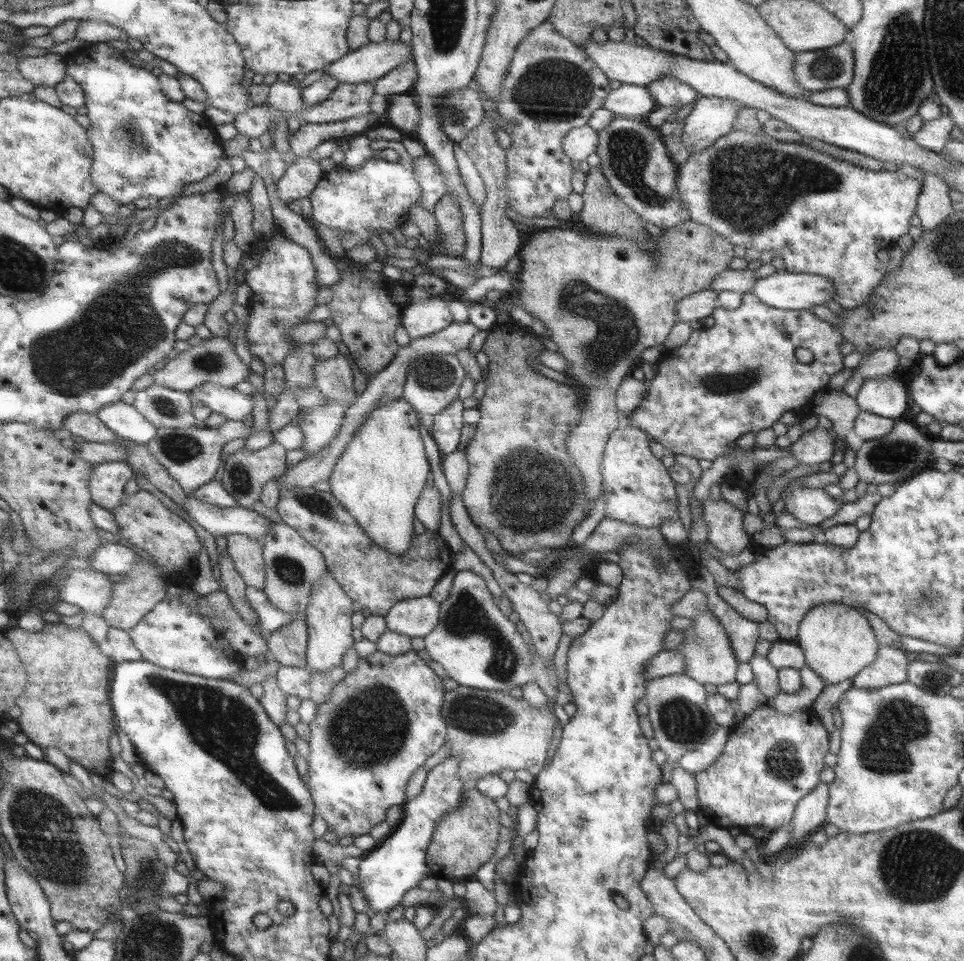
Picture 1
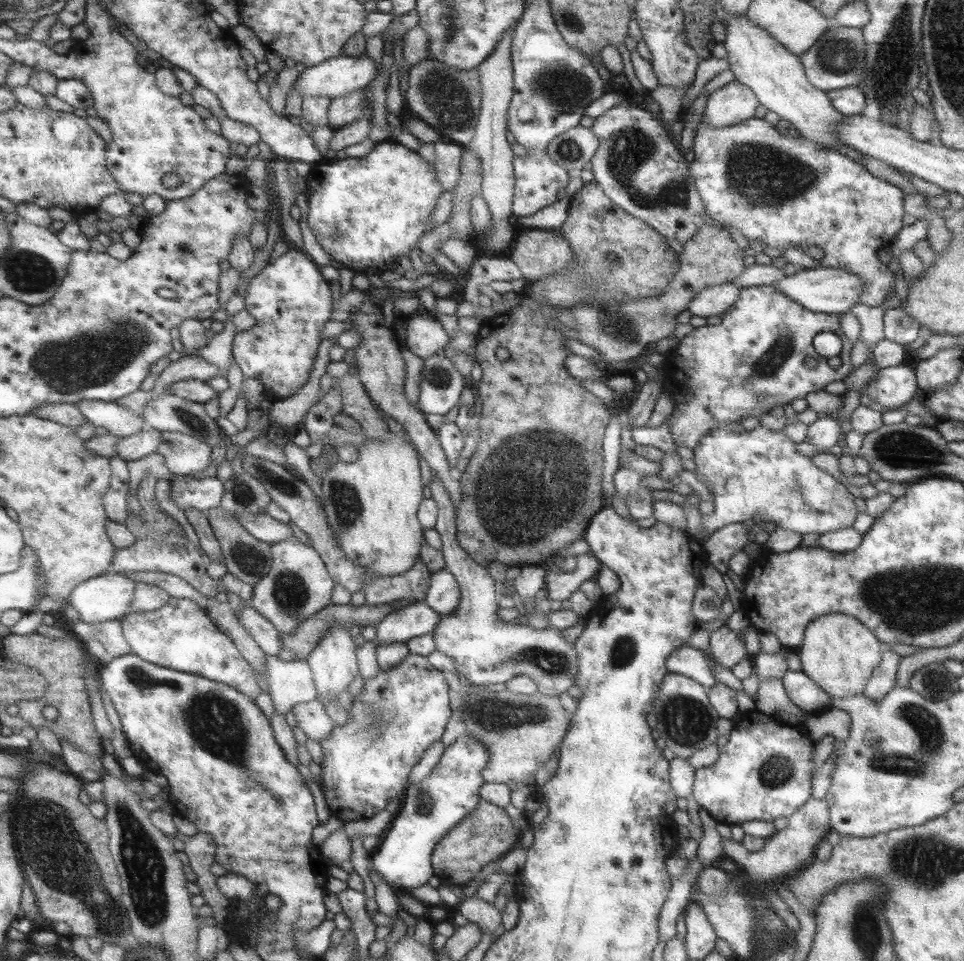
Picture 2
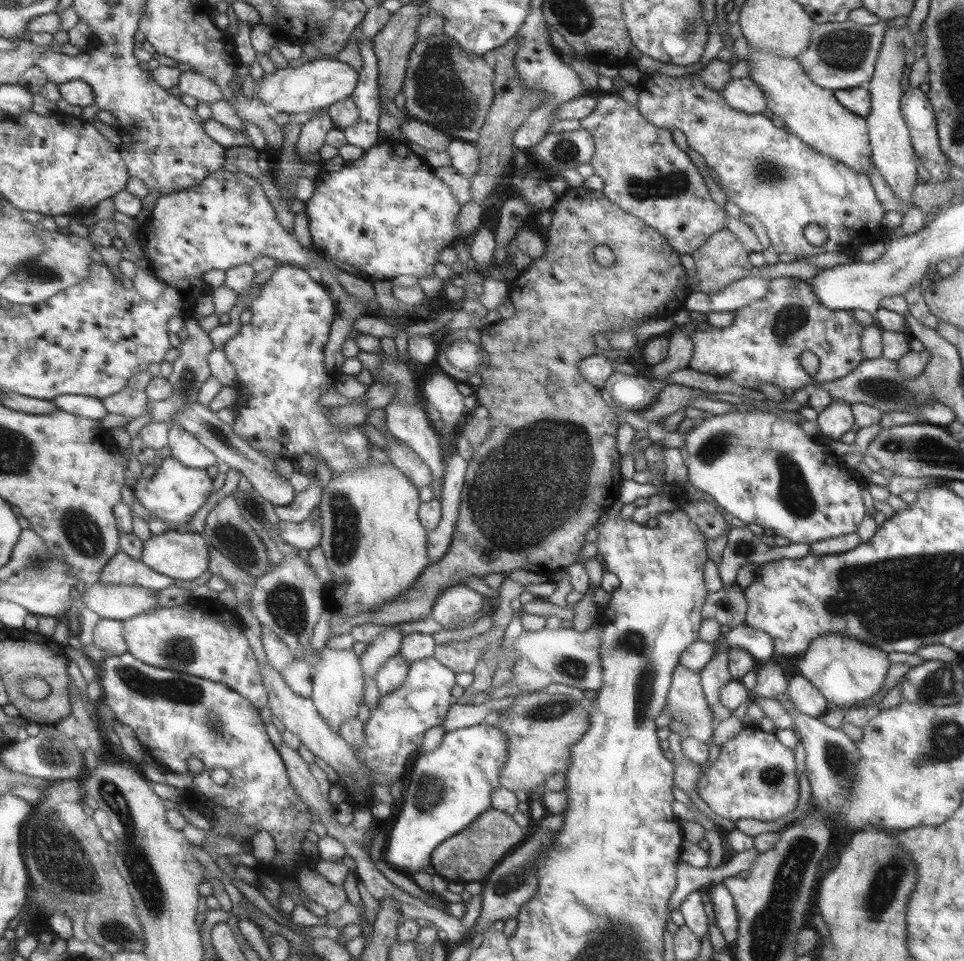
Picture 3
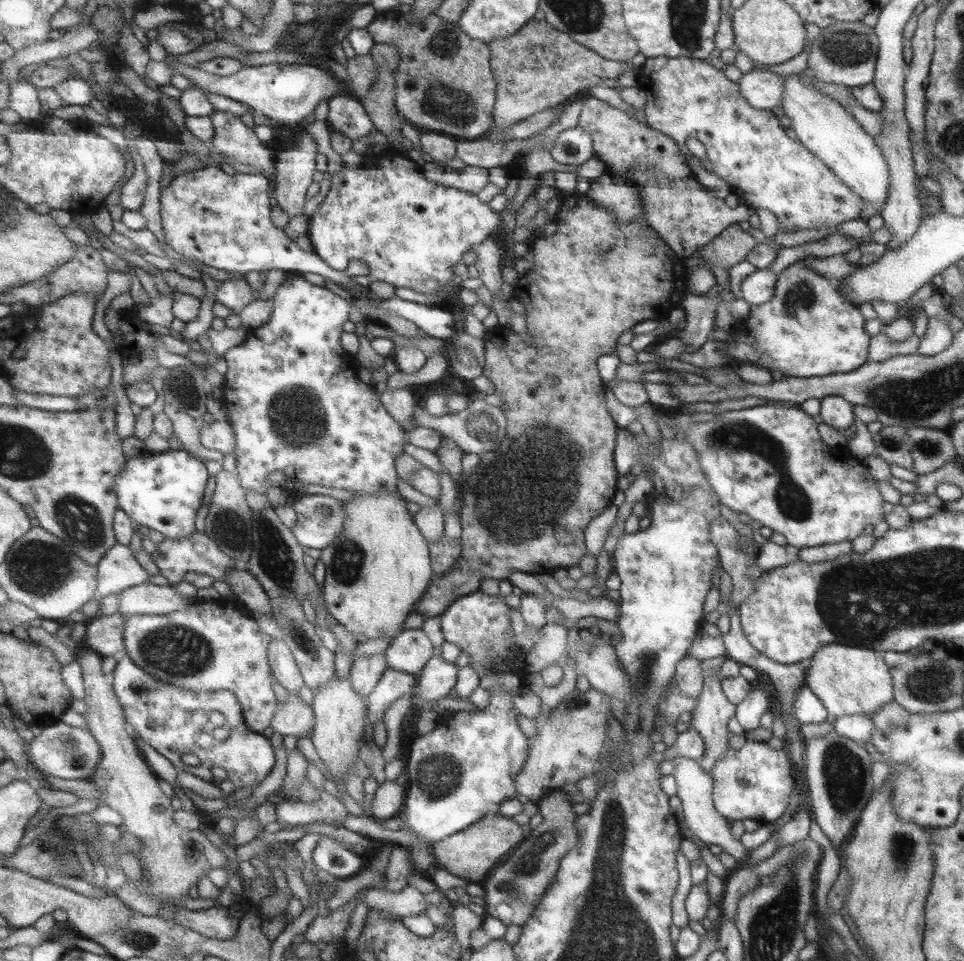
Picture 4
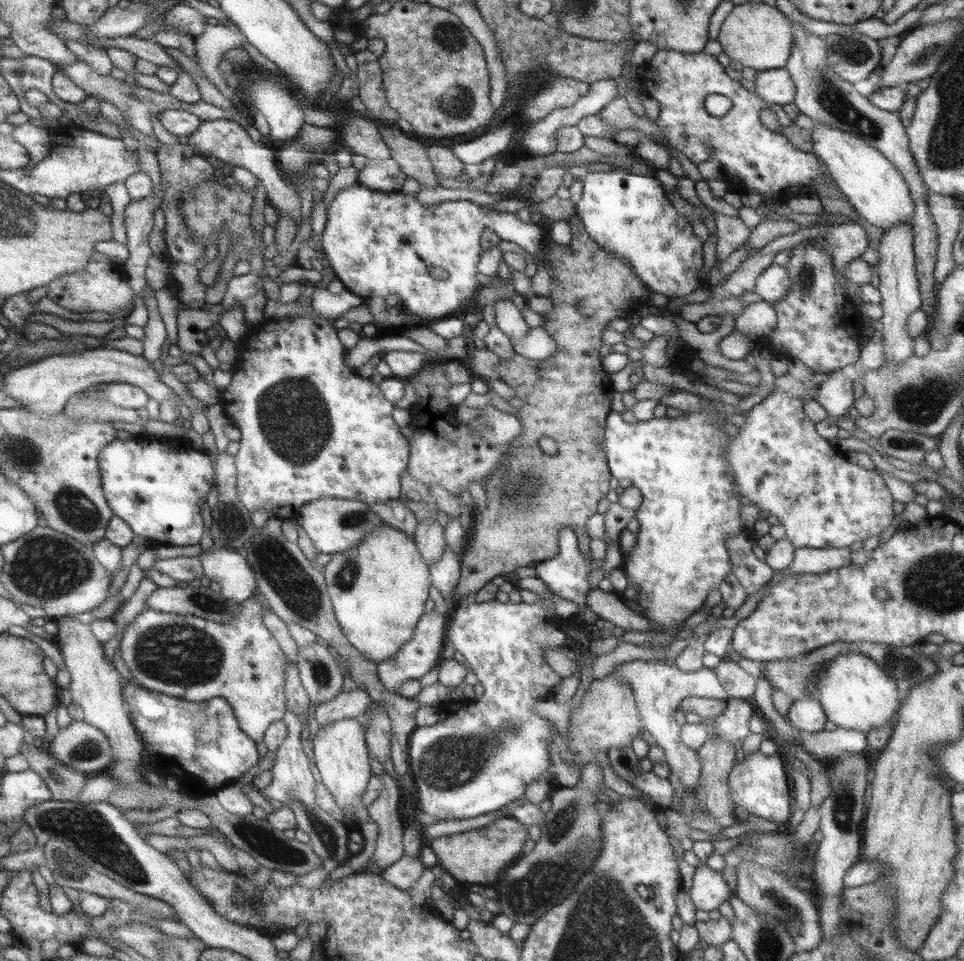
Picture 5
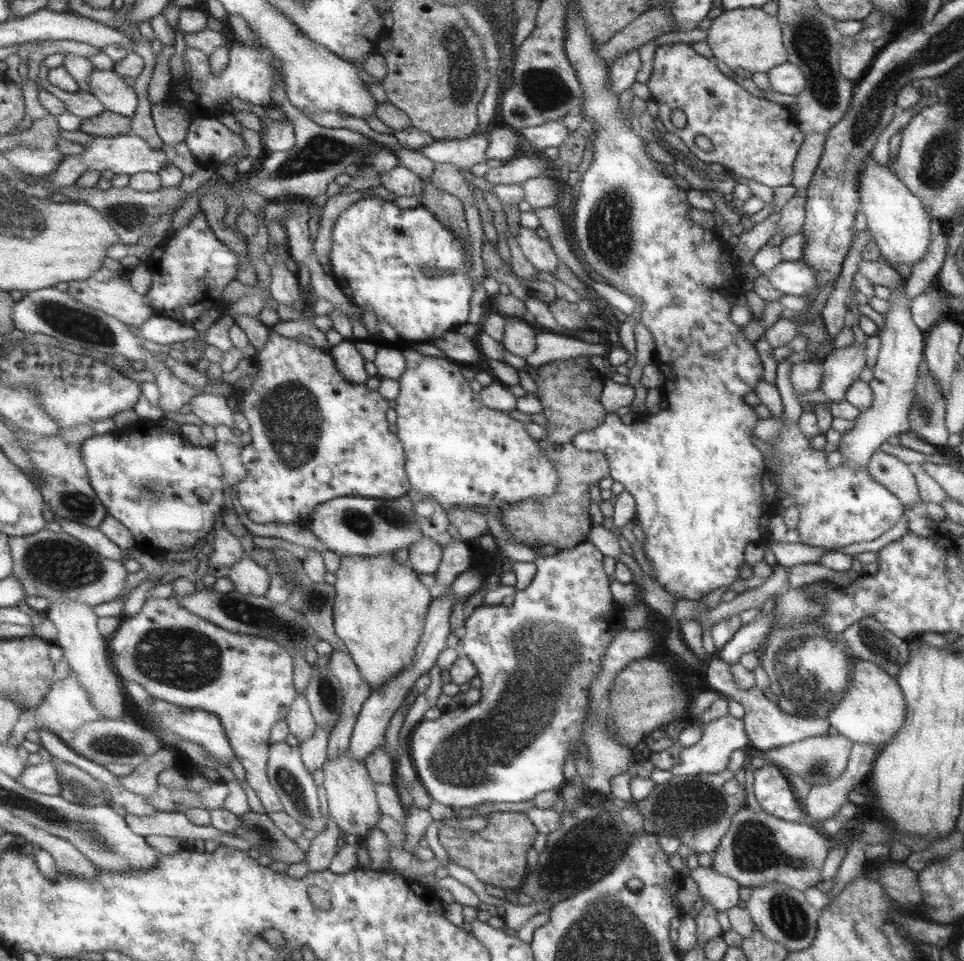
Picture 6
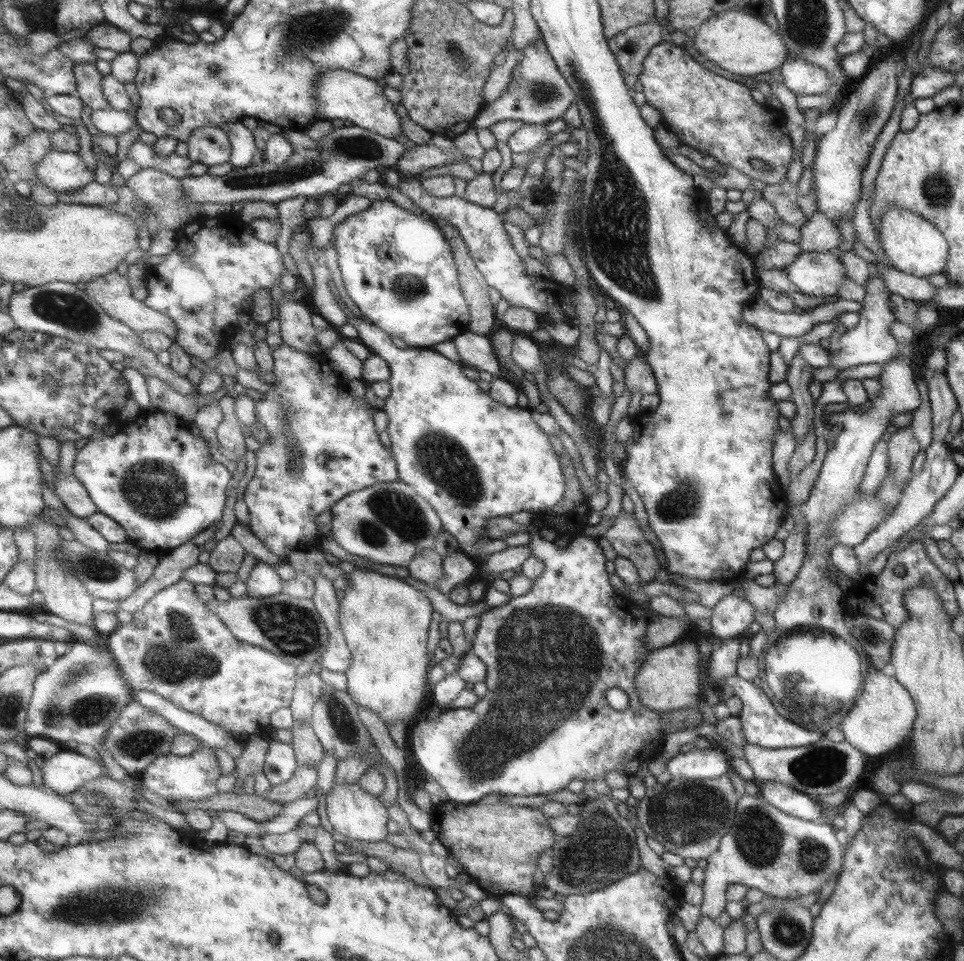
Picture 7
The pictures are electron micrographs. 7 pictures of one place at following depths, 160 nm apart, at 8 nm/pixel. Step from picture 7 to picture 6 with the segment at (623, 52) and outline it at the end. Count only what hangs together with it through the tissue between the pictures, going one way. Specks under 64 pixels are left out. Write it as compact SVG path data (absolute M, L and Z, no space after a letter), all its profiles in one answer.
M631 49L618 54L614 61L609 64L610 87L615 94L629 89L635 82L637 72L641 66L638 49Z

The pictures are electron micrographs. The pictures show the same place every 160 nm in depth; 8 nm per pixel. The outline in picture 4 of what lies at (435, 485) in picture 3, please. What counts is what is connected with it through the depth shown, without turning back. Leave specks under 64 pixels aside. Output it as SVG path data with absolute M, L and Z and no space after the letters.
M385 388L381 392L379 400L381 406L402 426L404 432L415 428L410 414L417 402L413 399L409 388Z

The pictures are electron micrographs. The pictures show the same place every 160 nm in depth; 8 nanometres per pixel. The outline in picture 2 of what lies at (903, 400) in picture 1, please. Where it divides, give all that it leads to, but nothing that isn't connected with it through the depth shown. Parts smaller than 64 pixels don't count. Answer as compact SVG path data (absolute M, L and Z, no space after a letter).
M901 362L897 366L880 368L862 394L885 408L900 408L918 393L916 369Z

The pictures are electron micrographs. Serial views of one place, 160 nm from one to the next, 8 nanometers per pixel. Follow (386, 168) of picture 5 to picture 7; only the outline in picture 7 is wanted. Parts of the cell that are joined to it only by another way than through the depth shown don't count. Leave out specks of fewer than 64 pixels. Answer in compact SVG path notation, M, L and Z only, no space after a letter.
M399 176L399 185L394 190L396 189L433 219L440 218L456 228L458 237L467 246L469 257L475 263L477 271L487 286L495 288L501 298L504 298L510 306L527 308L537 314L544 323L577 324L575 308L573 300L571 300L572 287L562 285L549 278L535 278L527 275L520 257L513 250L510 238L505 233L503 221L498 212L495 212L491 207L481 207L466 202L454 195L442 198L431 196L421 189L419 176Z

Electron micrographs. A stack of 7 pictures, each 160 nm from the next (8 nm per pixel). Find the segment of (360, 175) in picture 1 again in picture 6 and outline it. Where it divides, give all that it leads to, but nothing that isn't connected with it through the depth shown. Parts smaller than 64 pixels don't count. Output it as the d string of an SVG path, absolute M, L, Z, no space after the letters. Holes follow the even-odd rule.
M365 197L357 202L353 202L348 208L342 210L337 216L332 229L332 244L329 252L331 263L327 268L328 272L334 278L340 291L361 311L371 310L378 322L385 321L398 334L398 339L403 342L431 342L440 338L446 332L455 331L461 324L467 322L467 313L469 312L469 298L473 294L473 288L470 284L469 273L465 269L465 255L463 255L462 240L455 236L450 230L447 230L425 207L397 208L391 201L382 200L380 197ZM520 226L518 236L519 249L536 271L550 274L558 269L560 265L555 258L551 246L549 246L546 240L538 237L535 230ZM425 268L435 268L443 271L441 274L425 276Z

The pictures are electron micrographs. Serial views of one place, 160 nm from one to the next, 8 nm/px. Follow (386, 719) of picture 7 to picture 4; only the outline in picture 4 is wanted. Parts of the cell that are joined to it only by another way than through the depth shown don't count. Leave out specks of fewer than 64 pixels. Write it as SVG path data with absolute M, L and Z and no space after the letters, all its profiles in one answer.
M397 490L371 496L356 492L353 495L351 501L342 502L346 519L340 535L320 550L318 559L324 564L323 601L327 613L351 635L363 635L369 640L387 638L392 642L404 630L403 623L413 612L413 604L435 576L430 567L428 543L405 510L407 500Z

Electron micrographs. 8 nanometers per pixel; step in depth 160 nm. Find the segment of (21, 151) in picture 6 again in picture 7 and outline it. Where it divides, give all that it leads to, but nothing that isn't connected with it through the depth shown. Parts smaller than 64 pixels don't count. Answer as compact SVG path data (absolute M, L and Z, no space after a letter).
M59 150L37 162L37 173L46 188L57 193L79 191L95 181L94 170L89 170L77 153Z

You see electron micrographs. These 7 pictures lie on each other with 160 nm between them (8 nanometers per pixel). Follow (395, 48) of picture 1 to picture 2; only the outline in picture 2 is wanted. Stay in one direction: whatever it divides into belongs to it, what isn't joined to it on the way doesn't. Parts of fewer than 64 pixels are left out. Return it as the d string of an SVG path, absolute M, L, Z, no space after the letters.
M365 54L361 56L339 55L323 60L312 67L305 67L293 81L292 88L300 92L300 96L326 96L339 98L354 90L366 87L376 76L374 62Z

